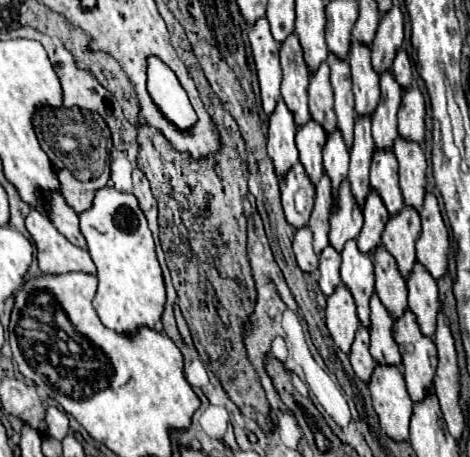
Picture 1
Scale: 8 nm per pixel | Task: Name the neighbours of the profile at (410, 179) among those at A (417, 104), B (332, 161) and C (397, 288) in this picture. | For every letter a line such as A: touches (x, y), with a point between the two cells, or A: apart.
A: touches (410, 139)
B: apart
C: apart

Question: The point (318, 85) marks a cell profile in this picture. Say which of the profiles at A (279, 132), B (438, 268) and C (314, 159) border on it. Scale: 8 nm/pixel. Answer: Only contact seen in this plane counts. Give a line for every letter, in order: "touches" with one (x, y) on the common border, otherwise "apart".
A: apart
B: apart
C: touches (320, 125)

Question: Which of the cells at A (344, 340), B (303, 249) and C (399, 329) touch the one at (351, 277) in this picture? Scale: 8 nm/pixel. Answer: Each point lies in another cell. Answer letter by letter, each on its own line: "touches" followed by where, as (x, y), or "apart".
A: touches (354, 300)
B: apart
C: apart

